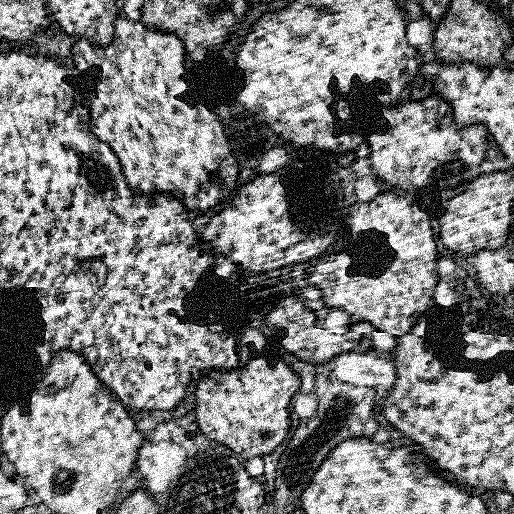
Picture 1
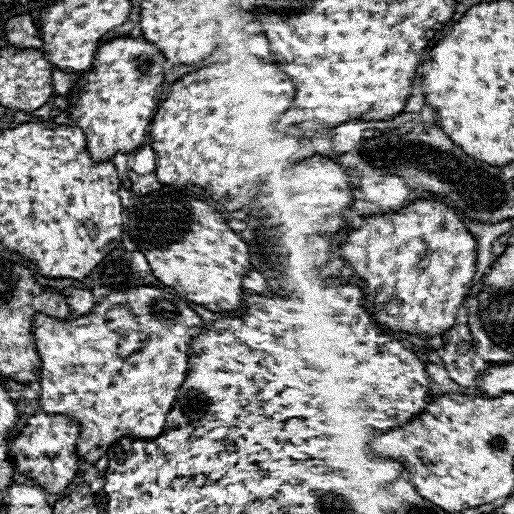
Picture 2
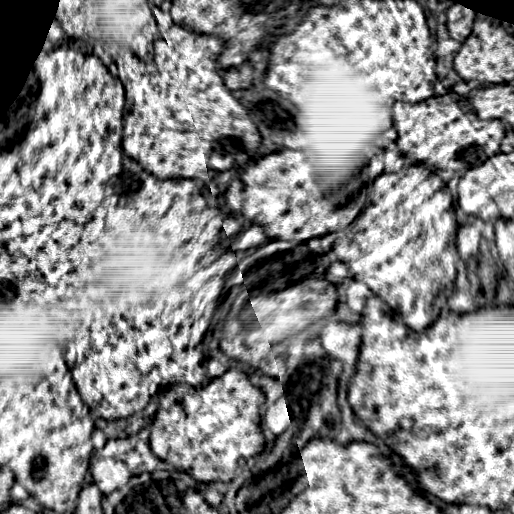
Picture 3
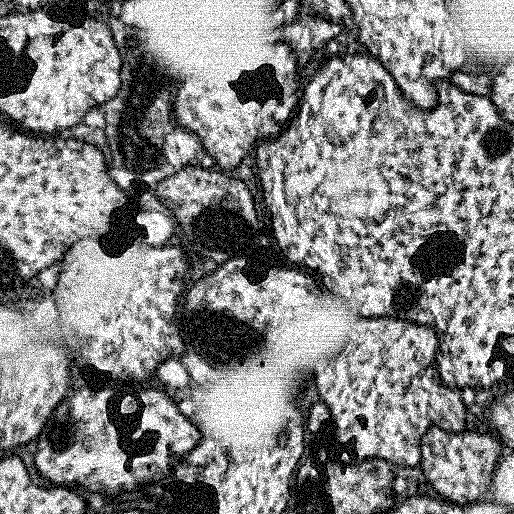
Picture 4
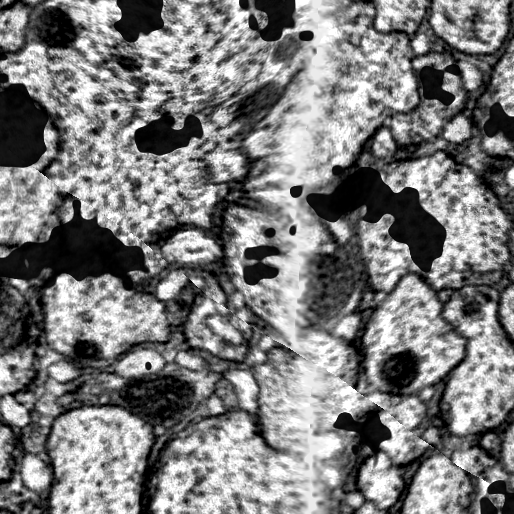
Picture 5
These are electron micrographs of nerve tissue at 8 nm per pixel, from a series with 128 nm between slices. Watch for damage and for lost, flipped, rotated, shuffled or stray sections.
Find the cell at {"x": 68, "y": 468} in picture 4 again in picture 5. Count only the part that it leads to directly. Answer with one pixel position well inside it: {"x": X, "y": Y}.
{"x": 411, "y": 353}

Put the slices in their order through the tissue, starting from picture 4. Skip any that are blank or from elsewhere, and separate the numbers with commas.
4, 2, 3, 1, 5

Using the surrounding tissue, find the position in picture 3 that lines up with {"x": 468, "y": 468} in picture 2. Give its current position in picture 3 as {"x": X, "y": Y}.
{"x": 25, "y": 427}

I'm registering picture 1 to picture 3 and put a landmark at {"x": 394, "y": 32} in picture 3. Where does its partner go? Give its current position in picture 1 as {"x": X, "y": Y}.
{"x": 368, "y": 17}

